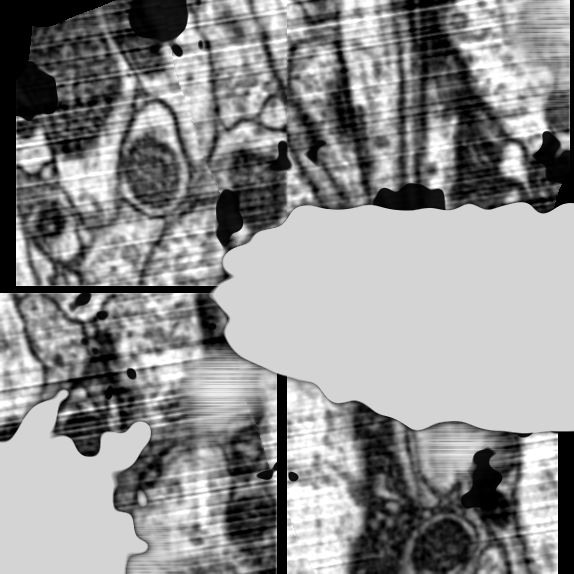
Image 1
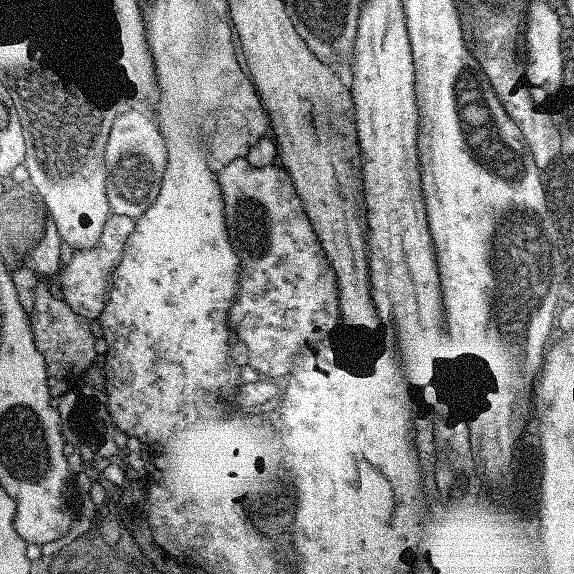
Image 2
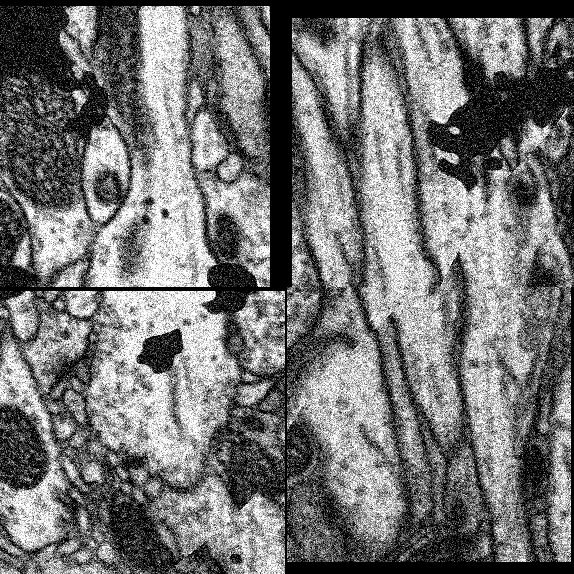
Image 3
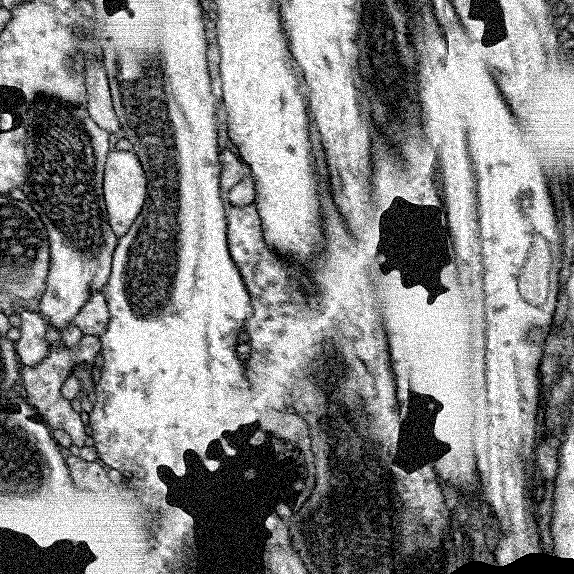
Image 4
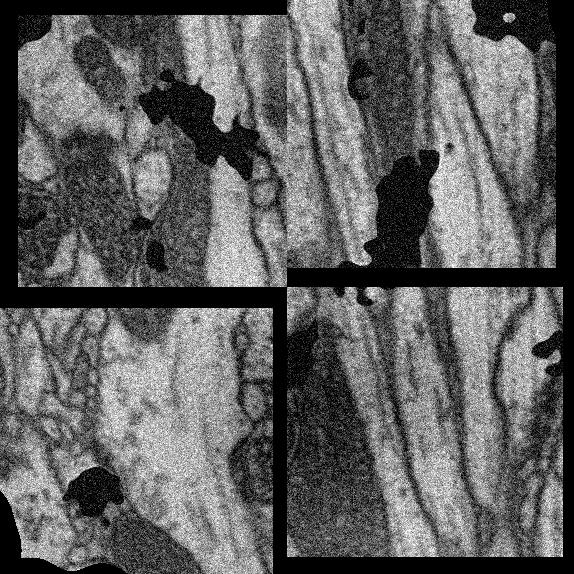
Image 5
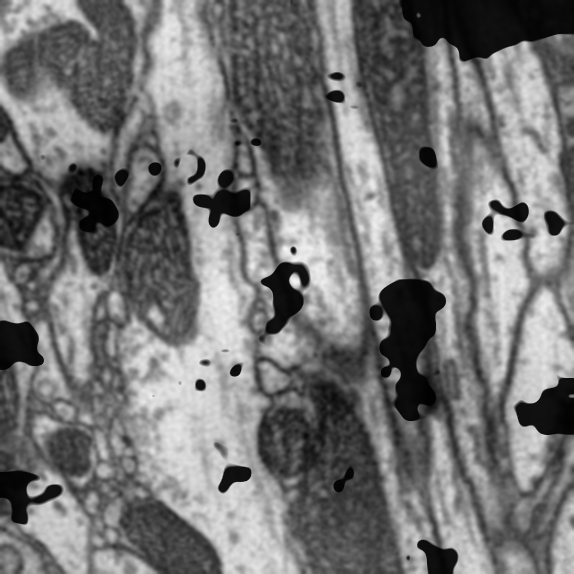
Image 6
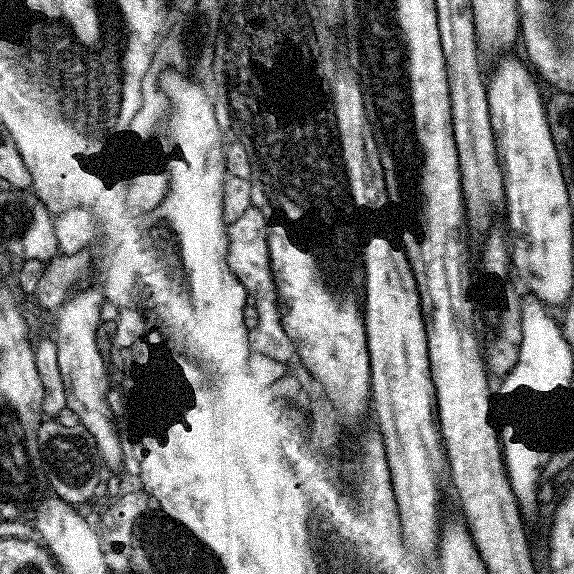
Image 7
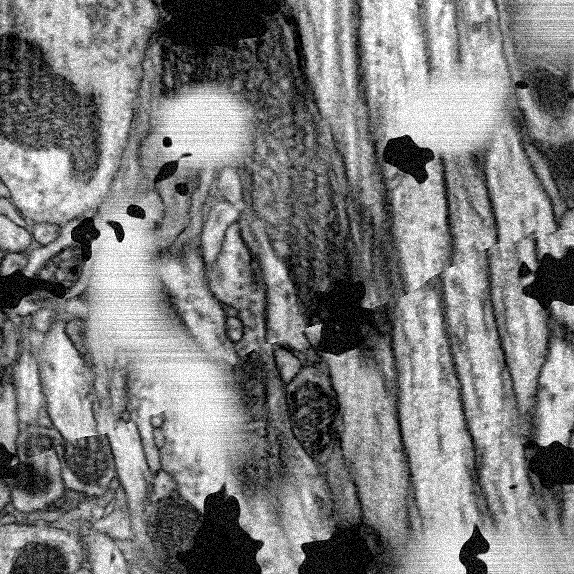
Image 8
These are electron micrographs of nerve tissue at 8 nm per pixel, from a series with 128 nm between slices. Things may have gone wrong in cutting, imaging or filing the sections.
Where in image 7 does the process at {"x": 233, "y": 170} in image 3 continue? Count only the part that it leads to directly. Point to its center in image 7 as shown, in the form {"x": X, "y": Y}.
{"x": 237, "y": 196}

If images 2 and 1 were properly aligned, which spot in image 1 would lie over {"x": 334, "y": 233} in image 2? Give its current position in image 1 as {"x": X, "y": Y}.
{"x": 323, "y": 195}

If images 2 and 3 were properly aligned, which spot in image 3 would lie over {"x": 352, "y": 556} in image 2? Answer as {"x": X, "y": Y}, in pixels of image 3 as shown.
{"x": 358, "y": 518}

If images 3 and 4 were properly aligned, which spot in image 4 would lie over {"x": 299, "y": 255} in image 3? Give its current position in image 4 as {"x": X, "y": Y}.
{"x": 295, "y": 253}

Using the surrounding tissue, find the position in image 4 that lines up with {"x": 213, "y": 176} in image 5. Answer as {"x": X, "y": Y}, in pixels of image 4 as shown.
{"x": 187, "y": 189}

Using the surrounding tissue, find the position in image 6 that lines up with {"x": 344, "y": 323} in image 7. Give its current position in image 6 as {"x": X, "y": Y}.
{"x": 349, "y": 329}

